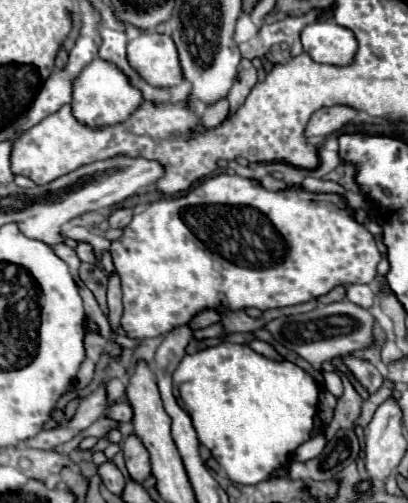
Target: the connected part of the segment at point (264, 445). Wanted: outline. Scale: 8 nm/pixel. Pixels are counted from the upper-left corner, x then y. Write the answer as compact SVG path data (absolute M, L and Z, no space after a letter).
M220 342L196 354L186 354L174 370L173 393L178 404L190 414L200 444L212 452L226 476L236 484L258 484L274 470L286 466L292 452L310 440L320 400L320 388L314 378L294 362L272 360L232 342Z

